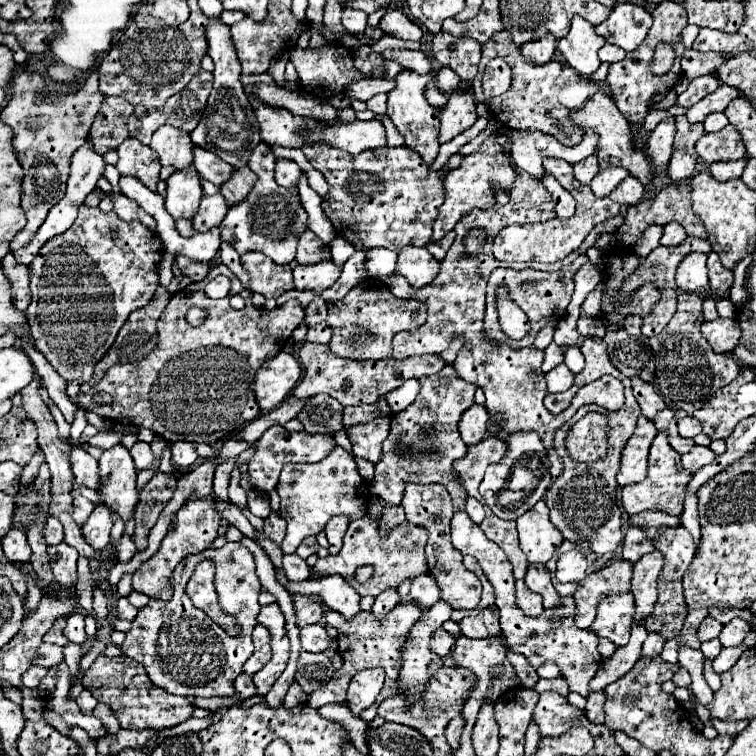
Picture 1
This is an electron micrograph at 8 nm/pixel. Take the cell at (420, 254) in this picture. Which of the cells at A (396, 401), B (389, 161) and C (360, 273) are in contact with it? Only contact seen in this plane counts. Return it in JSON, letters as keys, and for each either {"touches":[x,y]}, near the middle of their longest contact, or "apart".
{"A":"apart","B":{"touches":[412,245]},"C":"apart"}

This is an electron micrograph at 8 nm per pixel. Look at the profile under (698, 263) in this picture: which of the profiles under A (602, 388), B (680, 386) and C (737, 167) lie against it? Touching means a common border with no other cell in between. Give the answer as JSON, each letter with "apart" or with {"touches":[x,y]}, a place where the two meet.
{"A":"apart","B":{"touches":[692,293]},"C":"apart"}

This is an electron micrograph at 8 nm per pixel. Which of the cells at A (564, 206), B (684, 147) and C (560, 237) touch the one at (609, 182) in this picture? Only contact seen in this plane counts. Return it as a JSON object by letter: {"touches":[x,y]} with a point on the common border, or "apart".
{"A":"apart","B":"apart","C":{"touches":[597,195]}}

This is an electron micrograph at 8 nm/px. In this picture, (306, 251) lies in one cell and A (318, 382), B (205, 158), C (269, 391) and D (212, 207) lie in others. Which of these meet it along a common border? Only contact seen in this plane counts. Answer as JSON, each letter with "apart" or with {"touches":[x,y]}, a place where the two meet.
{"A":"apart","B":"apart","C":"apart","D":"apart"}

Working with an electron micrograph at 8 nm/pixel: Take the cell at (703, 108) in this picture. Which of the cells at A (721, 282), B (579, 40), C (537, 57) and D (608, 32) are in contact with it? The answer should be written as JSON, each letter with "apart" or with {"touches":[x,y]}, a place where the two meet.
{"A":"apart","B":"apart","C":"apart","D":"apart"}

